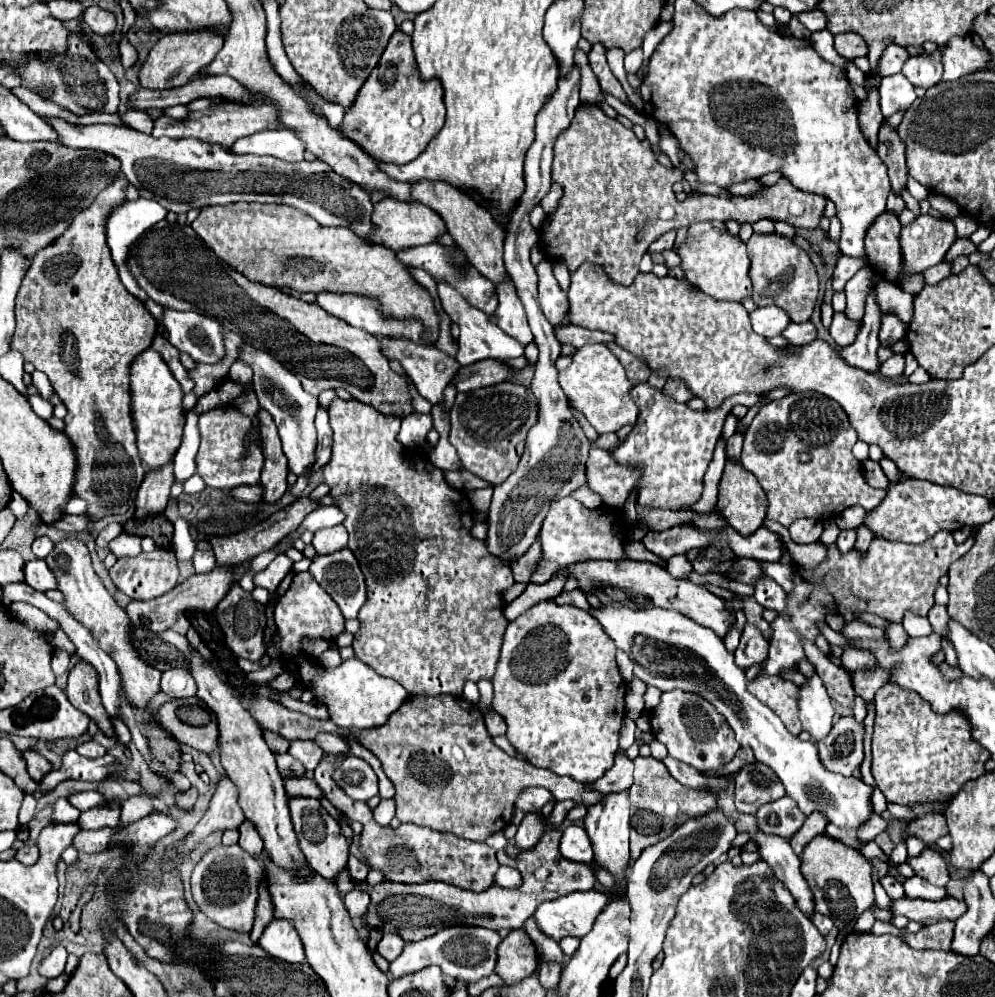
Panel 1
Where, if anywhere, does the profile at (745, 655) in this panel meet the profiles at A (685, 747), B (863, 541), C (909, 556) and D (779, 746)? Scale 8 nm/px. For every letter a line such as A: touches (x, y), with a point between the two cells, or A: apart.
A: apart
B: apart
C: touches (768, 652)
D: touches (735, 662)

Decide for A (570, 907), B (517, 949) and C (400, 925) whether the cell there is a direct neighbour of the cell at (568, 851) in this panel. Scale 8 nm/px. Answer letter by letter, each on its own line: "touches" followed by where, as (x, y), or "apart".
A: apart
B: apart
C: touches (570, 858)

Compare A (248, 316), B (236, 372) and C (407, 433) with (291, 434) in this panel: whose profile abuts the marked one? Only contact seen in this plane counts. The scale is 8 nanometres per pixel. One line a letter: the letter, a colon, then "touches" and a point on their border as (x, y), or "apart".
A: touches (283, 366)
B: touches (249, 366)
C: apart

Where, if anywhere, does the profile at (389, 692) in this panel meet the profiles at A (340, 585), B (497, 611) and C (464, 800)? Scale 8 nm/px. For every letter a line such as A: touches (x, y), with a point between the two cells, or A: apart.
A: apart
B: touches (382, 674)
C: touches (372, 728)

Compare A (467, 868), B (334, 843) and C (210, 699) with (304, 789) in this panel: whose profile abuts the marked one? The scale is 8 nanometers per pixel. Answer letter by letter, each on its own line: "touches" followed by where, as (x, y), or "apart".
A: touches (319, 787)
B: touches (305, 796)
C: touches (285, 788)

